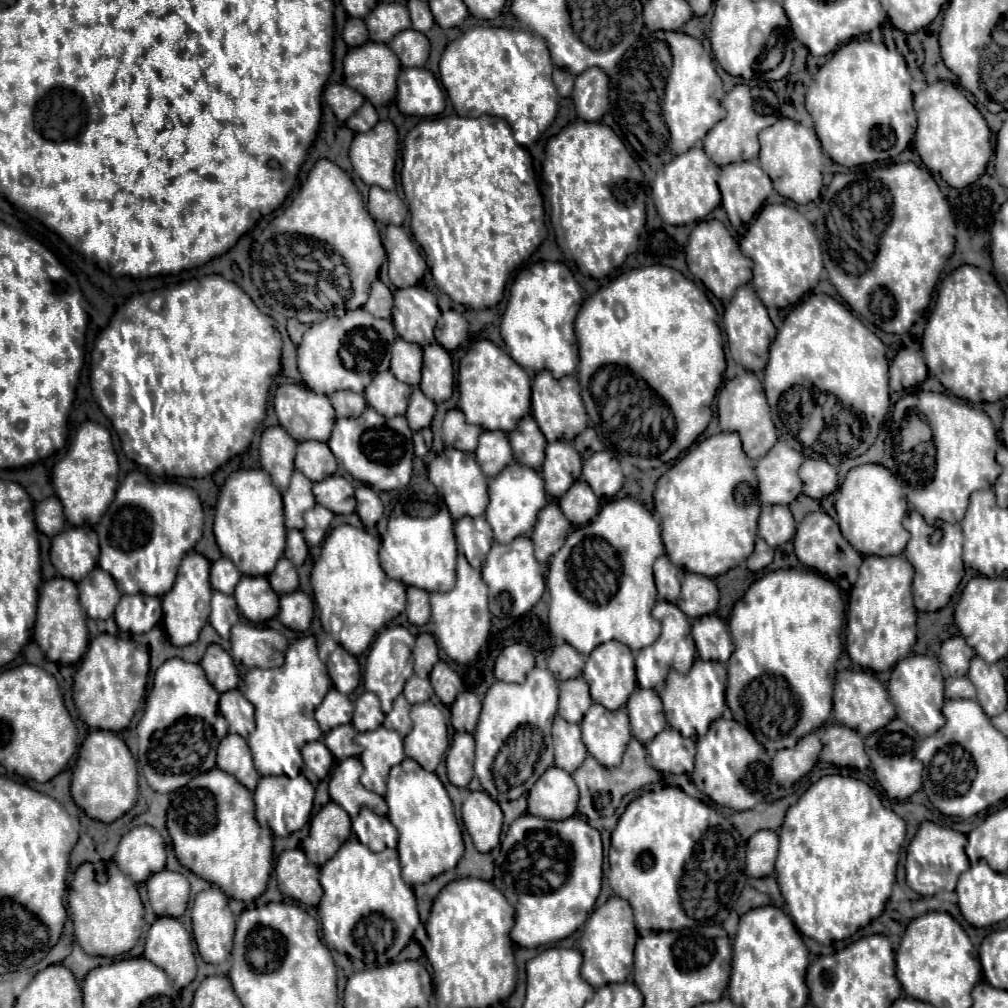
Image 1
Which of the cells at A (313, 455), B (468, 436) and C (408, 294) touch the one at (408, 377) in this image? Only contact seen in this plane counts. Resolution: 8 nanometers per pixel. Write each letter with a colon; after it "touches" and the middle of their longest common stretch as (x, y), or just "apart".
A: apart
B: apart
C: touches (409, 341)

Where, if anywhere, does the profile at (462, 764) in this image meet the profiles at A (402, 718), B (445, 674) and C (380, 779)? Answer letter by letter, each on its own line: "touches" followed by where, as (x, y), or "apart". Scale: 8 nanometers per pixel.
A: apart
B: apart
C: apart

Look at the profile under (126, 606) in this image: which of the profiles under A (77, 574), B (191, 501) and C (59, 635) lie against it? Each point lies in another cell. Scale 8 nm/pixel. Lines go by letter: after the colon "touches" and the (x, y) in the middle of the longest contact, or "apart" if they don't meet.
A: apart
B: touches (142, 593)
C: apart

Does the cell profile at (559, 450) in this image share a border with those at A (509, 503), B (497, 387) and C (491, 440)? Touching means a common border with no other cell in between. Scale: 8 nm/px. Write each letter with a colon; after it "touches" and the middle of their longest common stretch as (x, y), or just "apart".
A: touches (543, 484)
B: apart
C: apart

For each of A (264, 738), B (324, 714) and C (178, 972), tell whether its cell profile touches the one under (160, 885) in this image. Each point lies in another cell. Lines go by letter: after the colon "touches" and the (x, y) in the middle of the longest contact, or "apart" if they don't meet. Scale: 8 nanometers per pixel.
A: apart
B: apart
C: touches (169, 916)

